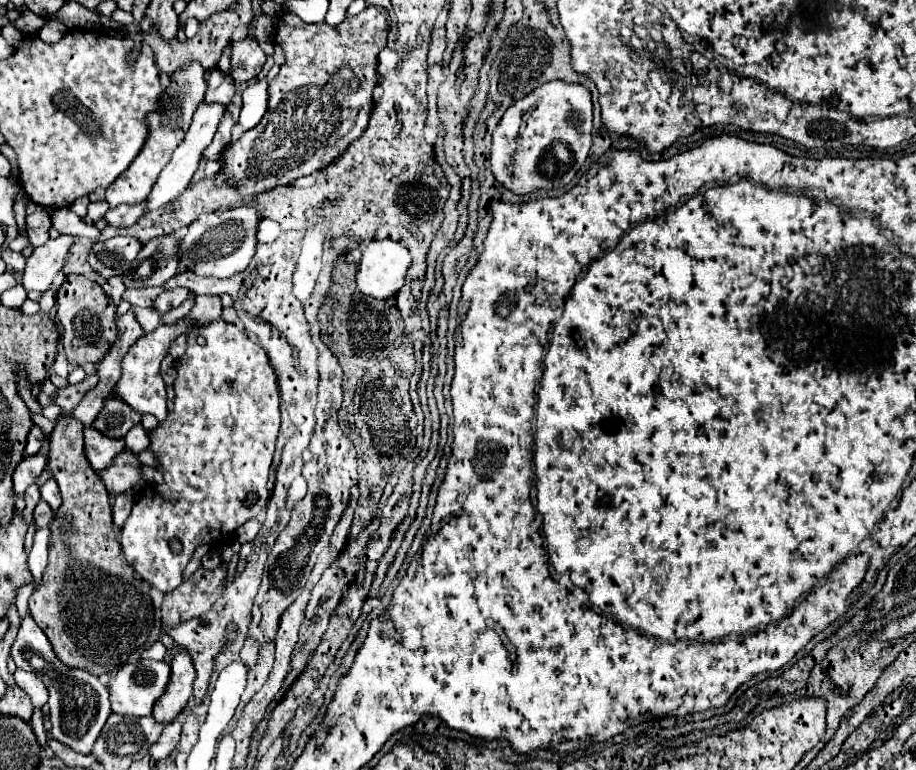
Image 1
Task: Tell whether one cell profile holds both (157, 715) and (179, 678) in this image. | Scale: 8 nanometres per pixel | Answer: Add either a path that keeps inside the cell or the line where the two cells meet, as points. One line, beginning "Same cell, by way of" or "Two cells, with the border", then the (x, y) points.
Same cell, by way of (171, 698)

